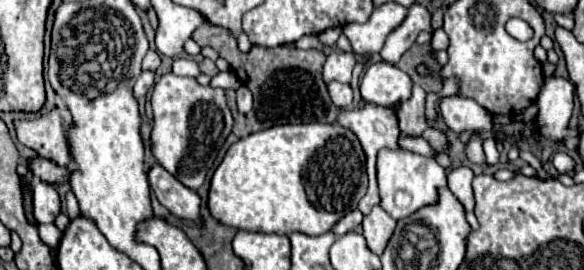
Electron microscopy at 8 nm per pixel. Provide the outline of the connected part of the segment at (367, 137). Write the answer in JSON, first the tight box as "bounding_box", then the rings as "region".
{"bounding_box":[337,104,399,214],"region":[[[367,104],[365,108],[361,110],[347,110],[347,112],[341,112],[337,122],[343,126],[343,128],[349,128],[361,142],[363,146],[363,152],[365,152],[365,166],[367,166],[367,176],[369,176],[369,190],[367,194],[359,200],[359,210],[363,214],[369,214],[369,210],[379,204],[379,192],[377,192],[377,180],[375,180],[375,160],[377,160],[377,154],[379,150],[387,148],[387,150],[397,150],[397,136],[399,136],[399,128],[397,128],[397,116],[393,110],[387,110],[387,108],[381,108],[377,104]]]}

